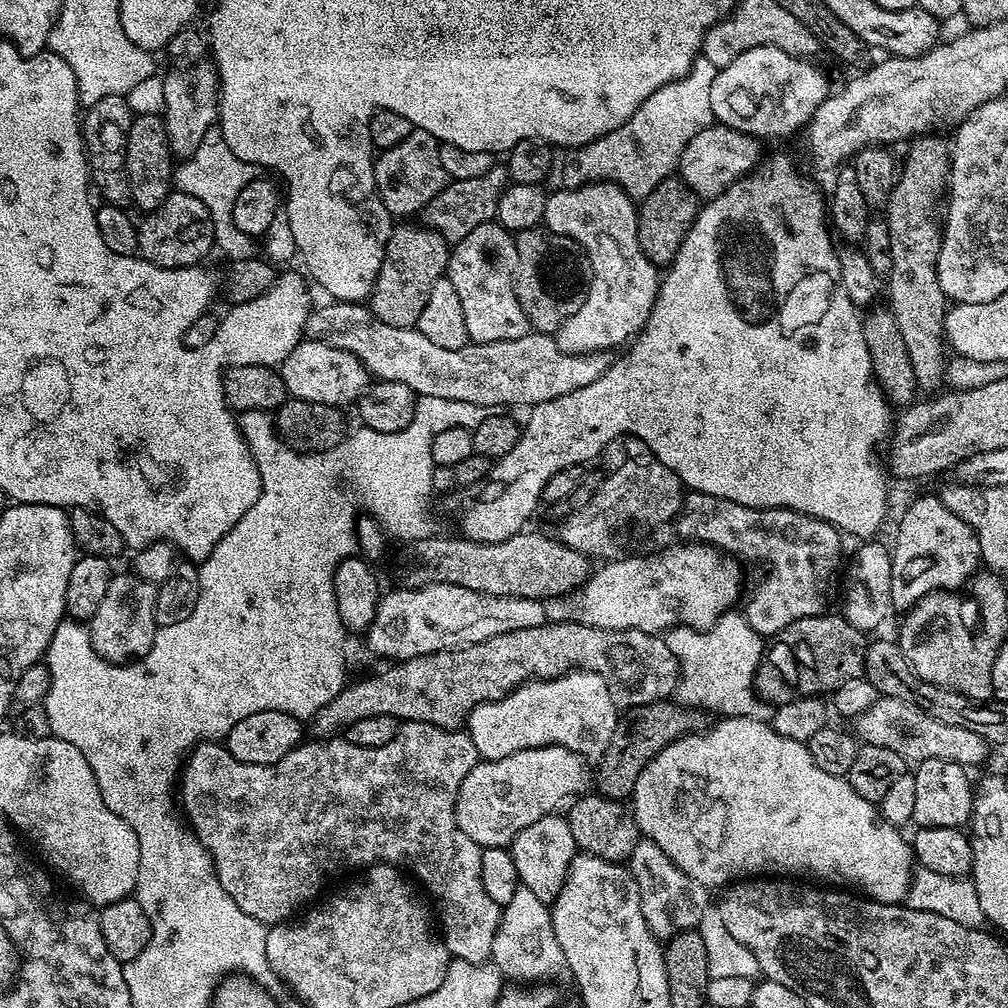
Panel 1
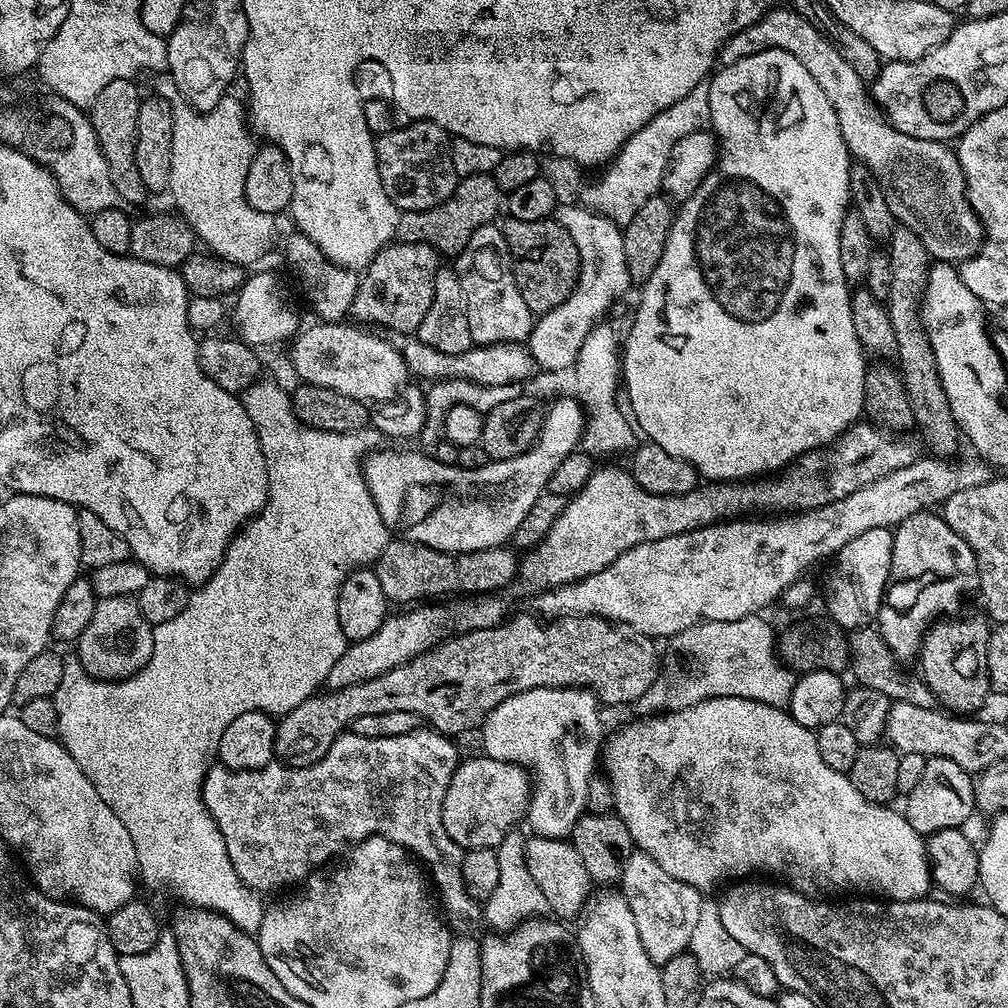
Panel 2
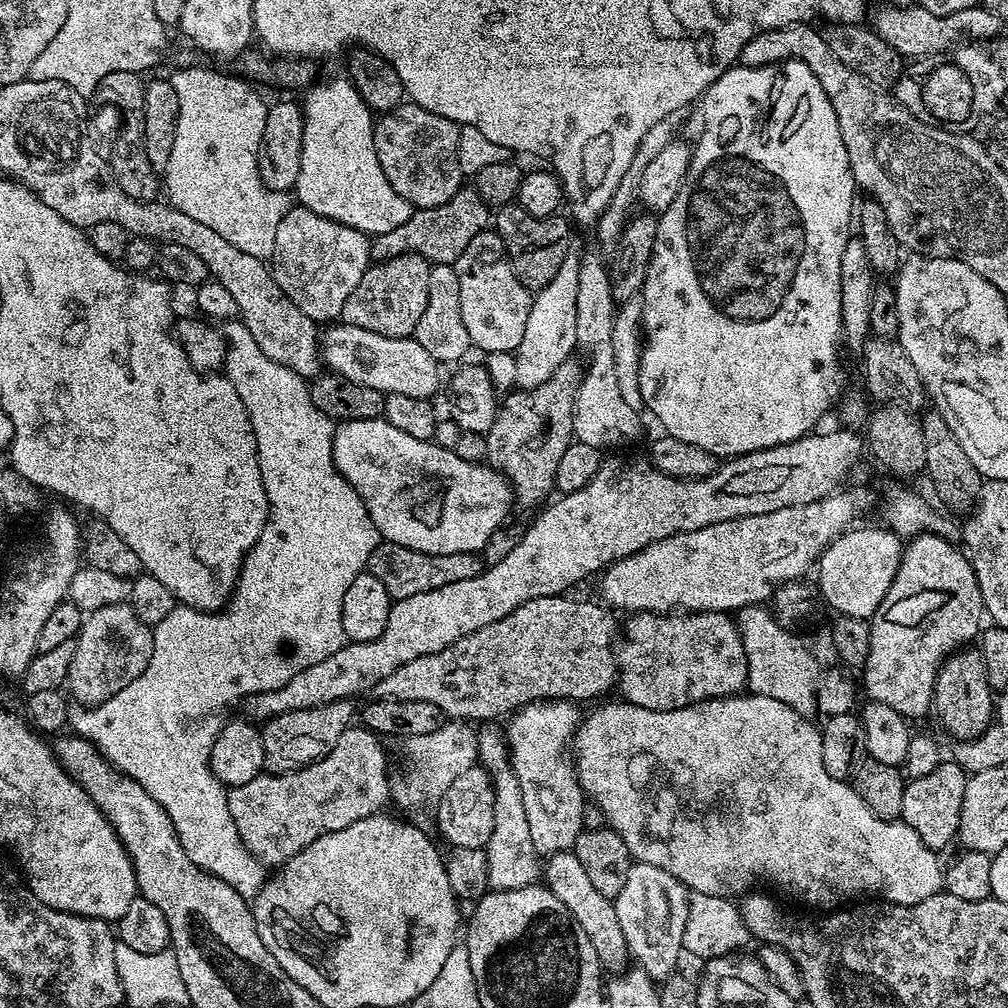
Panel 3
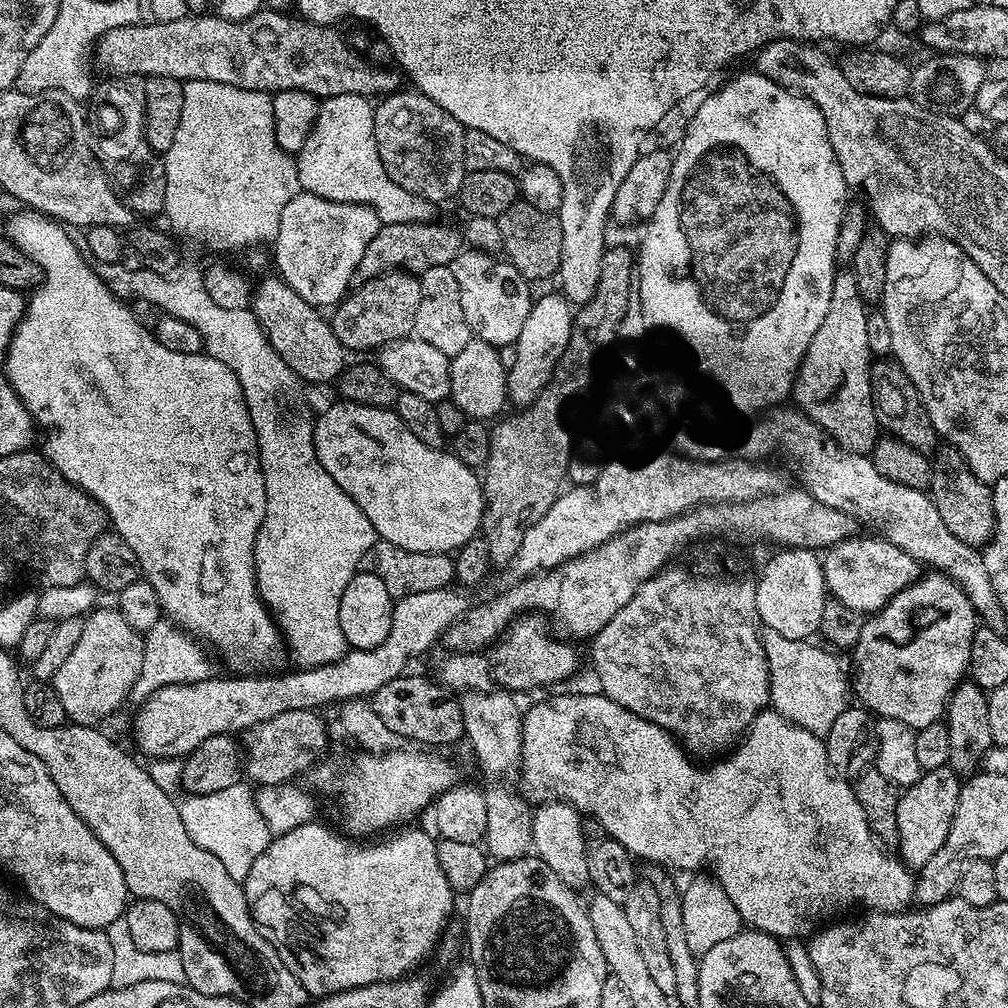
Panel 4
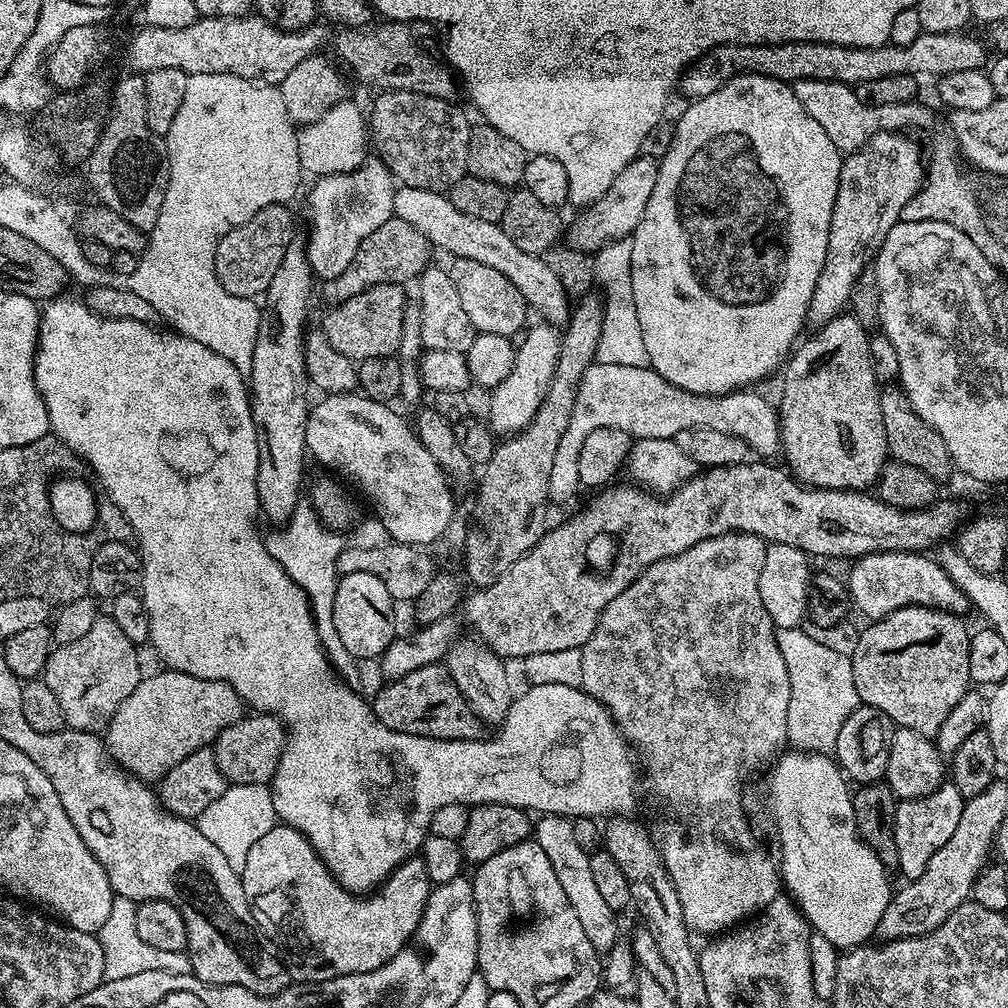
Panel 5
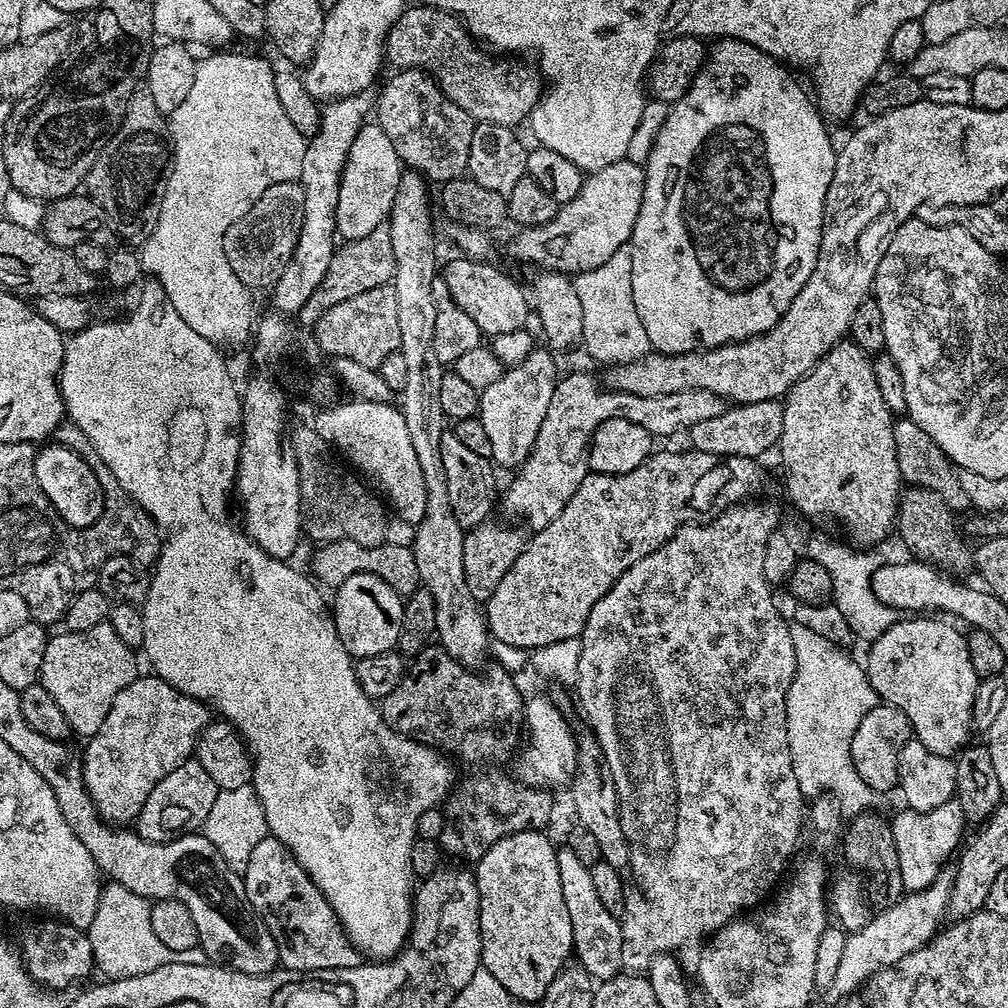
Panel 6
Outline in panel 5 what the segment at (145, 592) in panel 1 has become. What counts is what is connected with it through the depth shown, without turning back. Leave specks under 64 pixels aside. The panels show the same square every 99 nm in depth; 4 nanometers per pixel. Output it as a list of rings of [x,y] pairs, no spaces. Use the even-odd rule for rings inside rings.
[[[101,618],[90,626],[90,630],[84,637],[78,638],[78,642],[70,642],[53,647],[50,658],[46,662],[42,673],[42,679],[50,690],[54,690],[54,695],[58,697],[58,702],[62,706],[64,723],[69,729],[77,732],[103,733],[108,727],[108,723],[114,718],[118,706],[139,686],[142,679],[140,672],[140,656],[137,645],[122,634],[122,629],[118,627],[118,622],[111,618]]]

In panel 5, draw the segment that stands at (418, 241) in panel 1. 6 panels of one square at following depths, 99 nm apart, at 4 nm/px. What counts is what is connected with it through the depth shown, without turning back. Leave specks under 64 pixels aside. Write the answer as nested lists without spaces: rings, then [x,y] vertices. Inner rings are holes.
[[[402,284],[370,286],[370,290],[355,298],[346,298],[346,302],[329,307],[329,312],[324,316],[322,331],[326,338],[330,338],[330,346],[354,362],[366,358],[396,356],[402,342],[404,312],[410,306],[410,300],[404,297],[404,291],[406,288]]]

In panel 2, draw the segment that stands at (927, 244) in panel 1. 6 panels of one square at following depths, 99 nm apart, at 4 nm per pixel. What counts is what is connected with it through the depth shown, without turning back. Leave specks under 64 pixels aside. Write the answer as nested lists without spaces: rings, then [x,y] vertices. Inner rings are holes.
[[[897,227],[893,231],[892,239],[887,241],[886,251],[890,258],[890,266],[894,270],[894,286],[890,290],[886,307],[896,335],[895,359],[900,360],[898,371],[904,379],[906,394],[910,398],[910,410],[914,410],[915,427],[920,428],[921,434],[928,439],[928,448],[932,451],[929,453],[933,457],[952,458],[957,455],[956,439],[959,441],[962,433],[954,422],[954,414],[950,414],[950,402],[938,378],[934,350],[928,341],[928,333],[920,323],[920,302],[928,281],[930,257],[926,246],[922,246],[918,234],[902,227]]]

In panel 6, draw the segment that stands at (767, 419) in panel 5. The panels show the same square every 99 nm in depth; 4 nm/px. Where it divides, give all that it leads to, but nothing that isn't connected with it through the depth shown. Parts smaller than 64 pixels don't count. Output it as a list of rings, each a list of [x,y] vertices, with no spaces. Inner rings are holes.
[[[572,372],[569,376],[561,375],[556,382],[554,398],[550,398],[550,406],[546,409],[546,418],[542,418],[542,430],[538,430],[538,438],[532,447],[532,453],[525,458],[520,465],[516,476],[512,480],[512,485],[502,492],[502,508],[508,516],[524,516],[524,520],[529,524],[529,529],[539,530],[546,527],[554,518],[562,514],[566,502],[574,498],[574,490],[582,486],[582,478],[589,474],[588,466],[588,444],[592,441],[594,430],[602,422],[617,416],[626,418],[630,422],[638,422],[650,430],[653,438],[660,436],[672,436],[675,432],[690,430],[698,422],[706,418],[718,418],[726,409],[726,401],[718,394],[710,394],[706,390],[694,390],[689,388],[674,394],[662,394],[661,396],[639,396],[638,394],[628,394],[617,392],[611,387],[602,386],[599,379],[596,380],[588,372]]]

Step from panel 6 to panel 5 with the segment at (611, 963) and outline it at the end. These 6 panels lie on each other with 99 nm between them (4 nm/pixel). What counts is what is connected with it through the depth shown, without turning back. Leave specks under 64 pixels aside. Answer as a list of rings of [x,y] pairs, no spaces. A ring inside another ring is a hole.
[[[541,815],[534,824],[534,843],[542,846],[546,858],[550,858],[550,866],[554,866],[554,874],[558,877],[558,883],[566,893],[566,899],[572,903],[578,914],[578,923],[582,925],[582,931],[586,938],[590,938],[590,946],[594,946],[597,952],[607,954],[616,947],[616,920],[618,913],[610,910],[610,906],[602,898],[594,882],[590,871],[590,853],[582,850],[574,838],[574,826],[567,816]]]

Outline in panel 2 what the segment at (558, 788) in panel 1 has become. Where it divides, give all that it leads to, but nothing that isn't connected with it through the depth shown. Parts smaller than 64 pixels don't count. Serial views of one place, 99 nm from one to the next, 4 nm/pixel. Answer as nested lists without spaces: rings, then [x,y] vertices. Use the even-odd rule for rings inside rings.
[[[477,754],[473,760],[464,758],[456,766],[442,802],[442,826],[446,826],[446,834],[450,834],[460,848],[496,849],[502,838],[519,825],[516,823],[527,817],[528,799],[531,797],[529,773],[518,765],[483,754]]]

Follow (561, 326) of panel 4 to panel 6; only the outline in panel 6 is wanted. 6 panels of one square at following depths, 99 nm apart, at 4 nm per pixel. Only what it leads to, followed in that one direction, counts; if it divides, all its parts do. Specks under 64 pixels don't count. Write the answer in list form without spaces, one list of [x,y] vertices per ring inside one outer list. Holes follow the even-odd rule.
[[[533,347],[532,353],[521,364],[505,370],[498,382],[479,389],[478,419],[486,426],[486,435],[490,438],[493,465],[516,470],[532,453],[538,430],[542,430],[542,418],[546,418],[550,398],[554,398],[558,379],[555,359],[547,347]]]

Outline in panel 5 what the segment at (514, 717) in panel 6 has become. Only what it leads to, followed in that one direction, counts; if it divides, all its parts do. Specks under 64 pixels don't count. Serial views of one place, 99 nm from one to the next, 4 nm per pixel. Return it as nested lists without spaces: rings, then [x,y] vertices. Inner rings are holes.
[[[443,663],[422,666],[422,670],[413,670],[406,678],[389,680],[383,686],[370,703],[376,716],[390,730],[439,740],[475,740],[481,735],[480,717],[469,708]]]

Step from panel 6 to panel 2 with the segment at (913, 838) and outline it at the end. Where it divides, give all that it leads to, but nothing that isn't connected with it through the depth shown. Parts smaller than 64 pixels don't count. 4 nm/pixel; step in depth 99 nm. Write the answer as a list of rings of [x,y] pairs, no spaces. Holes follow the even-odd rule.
[[[931,757],[926,762],[926,770],[922,770],[922,778],[918,778],[918,786],[906,794],[908,805],[902,808],[904,817],[927,838],[938,830],[964,828],[976,807],[976,785],[973,773],[962,770],[962,766],[950,762],[950,758]]]

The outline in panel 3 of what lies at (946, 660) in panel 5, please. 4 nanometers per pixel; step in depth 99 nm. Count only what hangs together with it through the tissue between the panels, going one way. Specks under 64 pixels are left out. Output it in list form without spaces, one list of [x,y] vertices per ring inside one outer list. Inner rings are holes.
[[[923,532],[921,536],[911,537],[904,544],[898,574],[894,574],[894,582],[886,598],[882,598],[868,625],[870,654],[862,669],[862,688],[868,691],[867,699],[890,706],[905,718],[924,716],[927,712],[929,715],[938,670],[952,653],[971,645],[981,635],[985,620],[984,599],[978,578],[963,551],[953,541],[945,540],[935,532]]]

